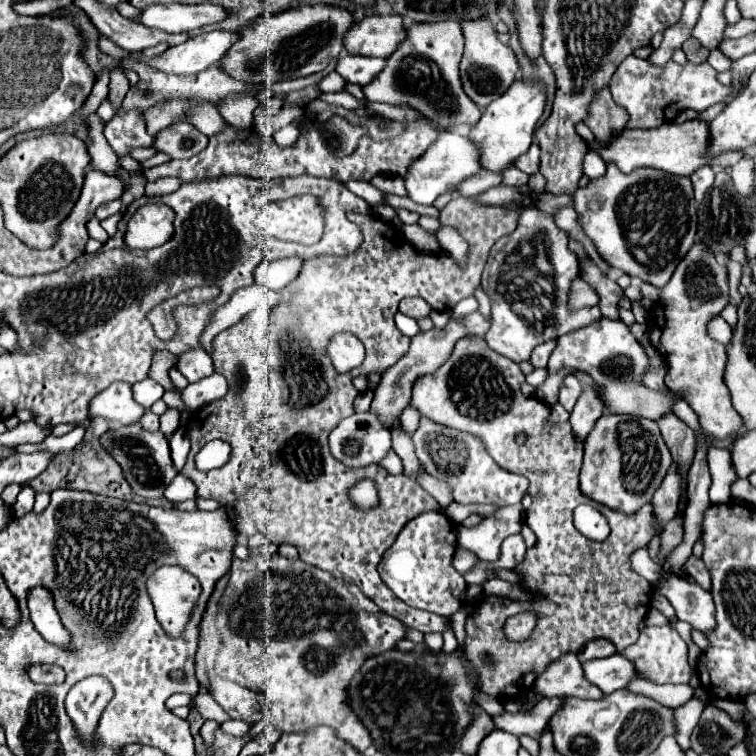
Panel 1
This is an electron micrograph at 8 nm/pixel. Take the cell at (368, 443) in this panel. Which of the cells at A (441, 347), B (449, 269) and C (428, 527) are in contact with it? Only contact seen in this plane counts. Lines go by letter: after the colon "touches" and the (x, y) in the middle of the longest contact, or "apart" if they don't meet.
A: touches (380, 420)
B: touches (340, 460)
C: apart

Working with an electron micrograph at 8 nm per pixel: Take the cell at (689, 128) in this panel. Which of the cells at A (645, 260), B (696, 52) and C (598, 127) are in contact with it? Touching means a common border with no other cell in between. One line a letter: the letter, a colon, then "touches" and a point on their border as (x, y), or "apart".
A: touches (646, 167)
B: apart
C: touches (610, 140)

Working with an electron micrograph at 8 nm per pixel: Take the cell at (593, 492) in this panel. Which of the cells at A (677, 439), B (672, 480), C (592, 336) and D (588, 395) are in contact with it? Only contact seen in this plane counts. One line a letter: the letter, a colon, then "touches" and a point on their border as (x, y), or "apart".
A: touches (665, 442)
B: touches (661, 483)
C: touches (634, 415)
D: touches (593, 425)

